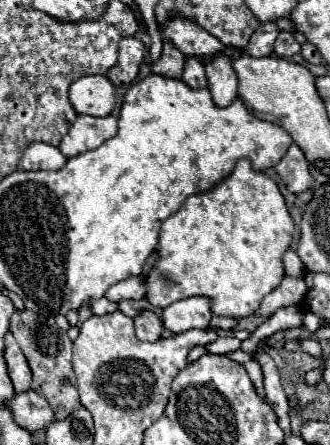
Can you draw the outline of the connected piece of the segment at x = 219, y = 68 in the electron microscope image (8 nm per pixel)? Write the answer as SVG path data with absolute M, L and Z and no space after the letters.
M228 46L222 56L214 58L212 62L206 64L208 88L210 88L214 104L220 108L230 106L238 96L238 92L236 92L238 90L238 78L232 70L232 64L230 64L230 58L236 54L238 54L236 48Z

